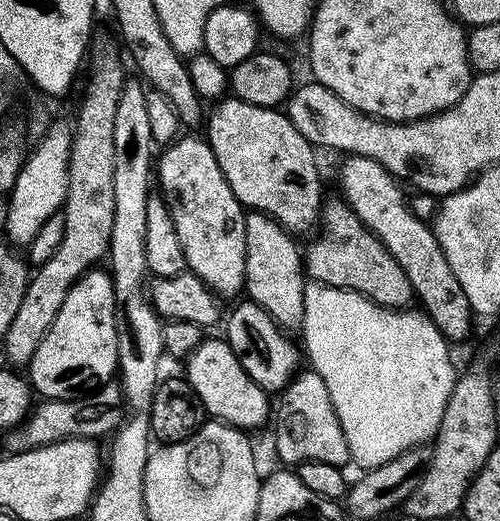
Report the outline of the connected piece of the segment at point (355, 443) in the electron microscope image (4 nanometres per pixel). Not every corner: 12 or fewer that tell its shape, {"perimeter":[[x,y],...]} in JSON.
{"perimeter":[[308,281],[301,346],[351,462],[434,439],[452,347],[422,309]]}

